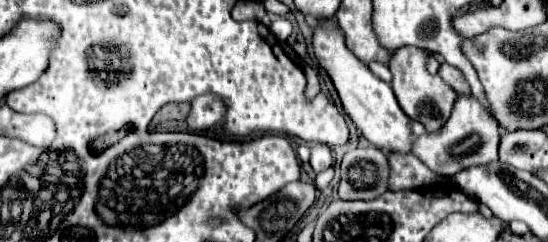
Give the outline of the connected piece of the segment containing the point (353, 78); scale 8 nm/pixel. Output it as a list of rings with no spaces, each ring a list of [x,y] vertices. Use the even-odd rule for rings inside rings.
[[[325,21],[319,29],[313,31],[313,49],[315,49],[315,57],[317,57],[319,65],[329,73],[329,77],[341,97],[345,113],[353,119],[357,129],[361,129],[365,139],[371,145],[375,145],[377,149],[381,149],[383,153],[409,155],[413,149],[413,129],[411,129],[413,121],[399,107],[391,85],[377,79],[369,71],[367,63],[357,59],[347,49],[345,35],[333,21]]]

